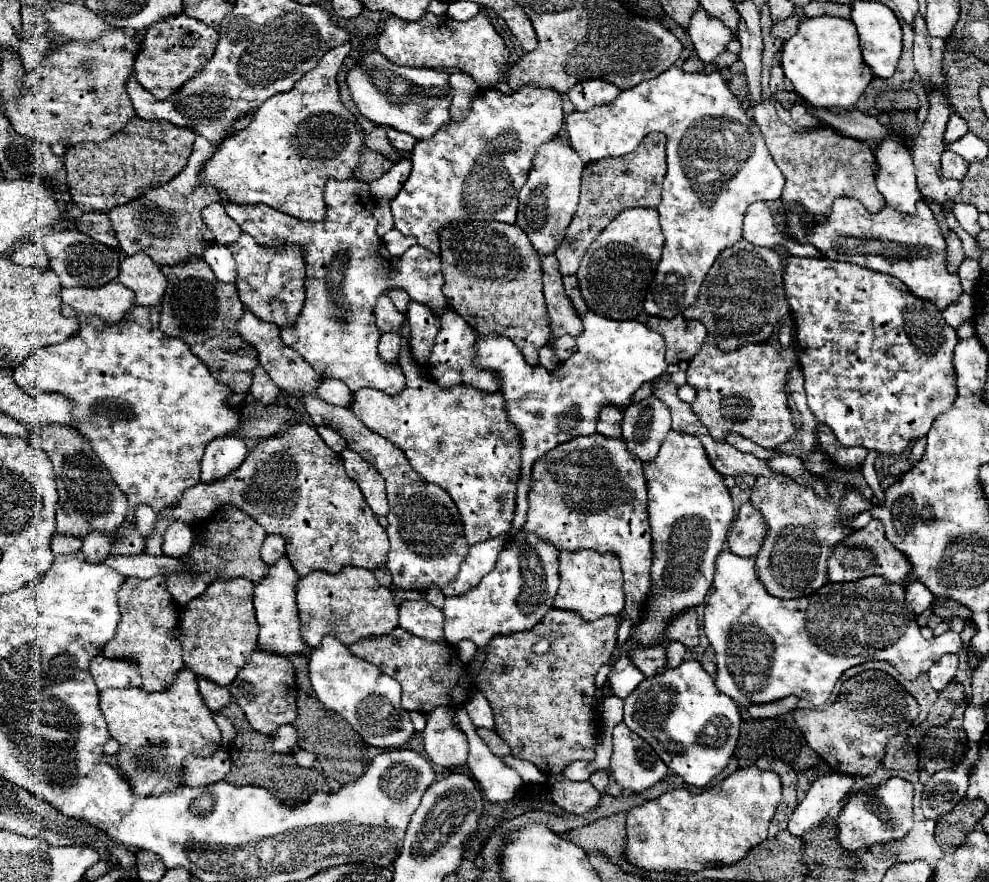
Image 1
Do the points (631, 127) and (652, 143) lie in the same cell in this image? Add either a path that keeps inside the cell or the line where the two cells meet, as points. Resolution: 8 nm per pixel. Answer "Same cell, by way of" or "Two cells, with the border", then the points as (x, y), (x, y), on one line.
Two cells, with the border (585, 165), (600, 159), (623, 157), (634, 151), (637, 144), (649, 132), (664, 133), (666, 138), (667, 173), (662, 181), (661, 201), (657, 208)

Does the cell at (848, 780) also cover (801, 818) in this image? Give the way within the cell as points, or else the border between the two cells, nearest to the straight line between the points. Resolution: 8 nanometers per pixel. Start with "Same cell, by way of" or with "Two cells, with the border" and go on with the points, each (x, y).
Same cell, by way of (822, 794)

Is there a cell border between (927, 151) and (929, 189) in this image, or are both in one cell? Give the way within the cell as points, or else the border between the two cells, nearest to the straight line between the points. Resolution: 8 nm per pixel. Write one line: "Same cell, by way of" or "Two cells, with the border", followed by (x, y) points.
Same cell, by way of (927, 177), (932, 186)

